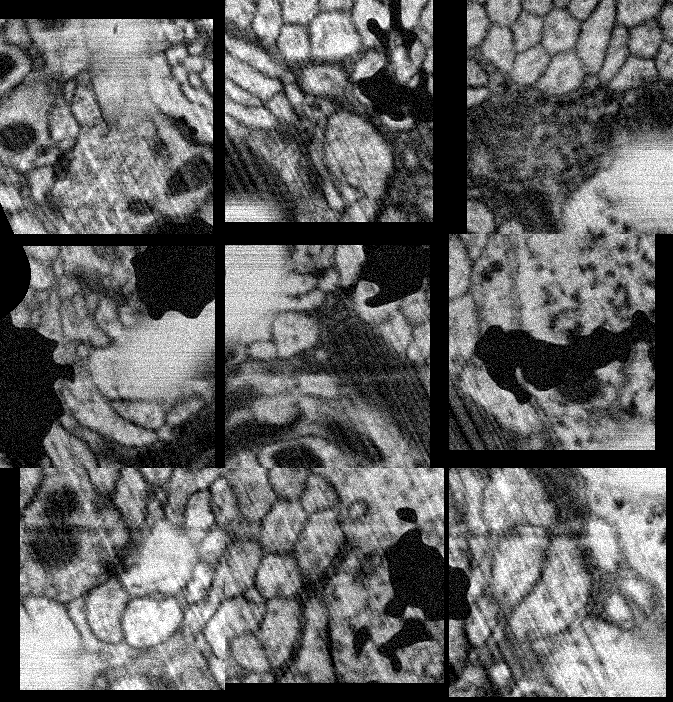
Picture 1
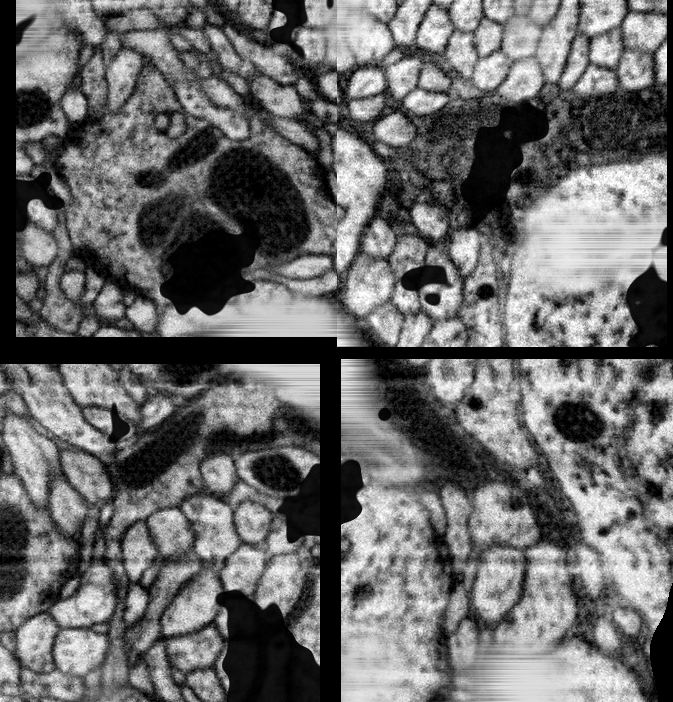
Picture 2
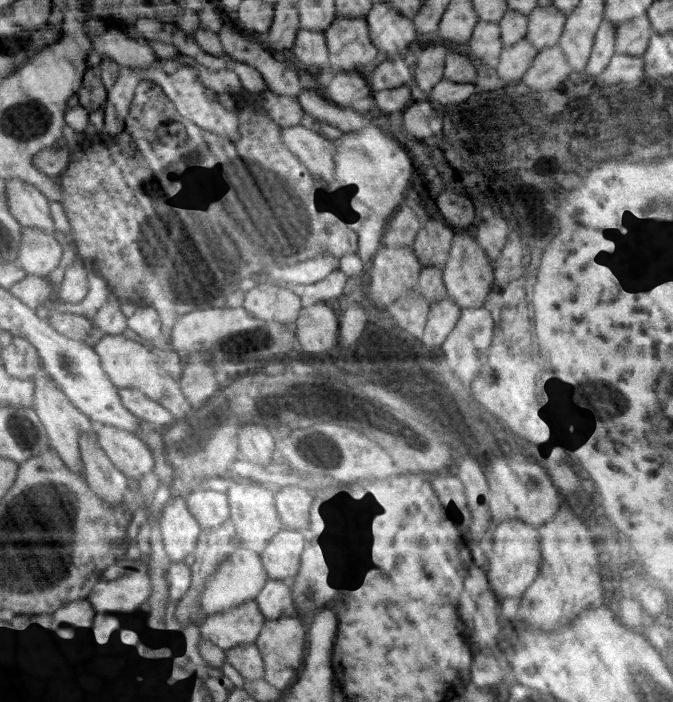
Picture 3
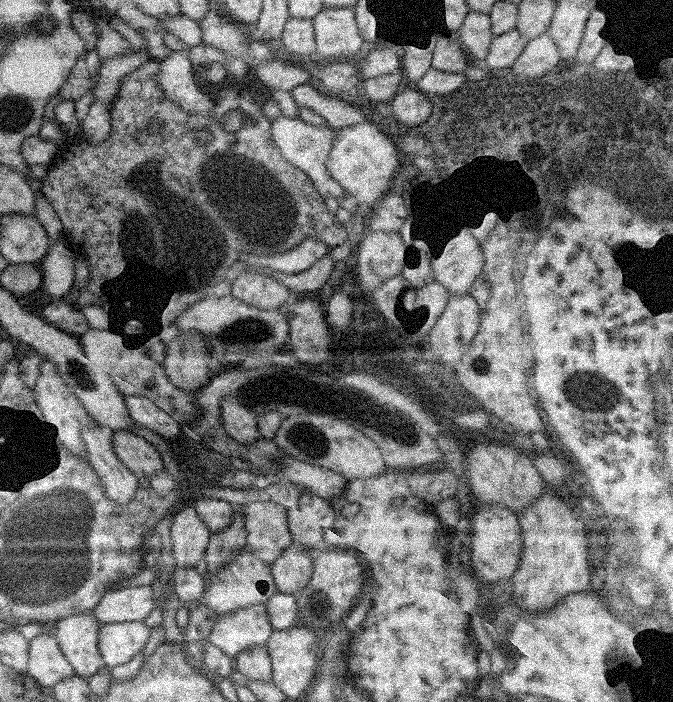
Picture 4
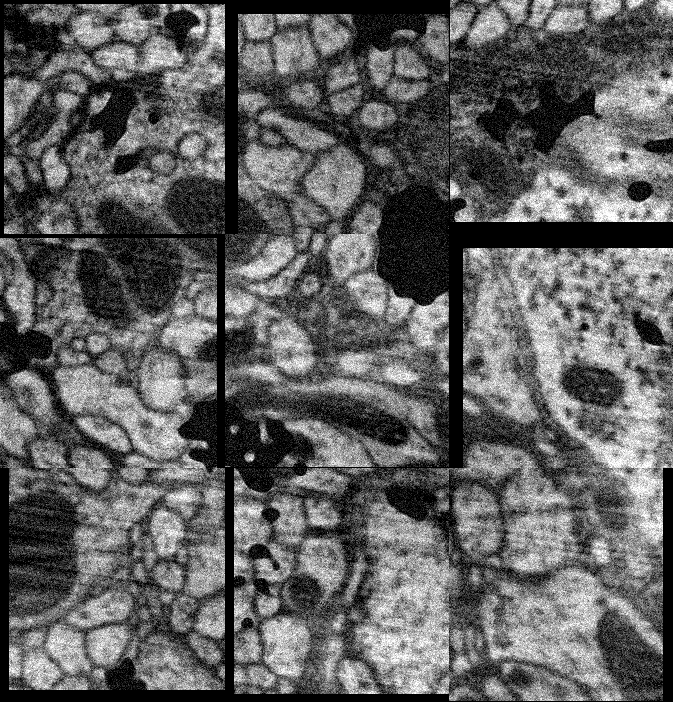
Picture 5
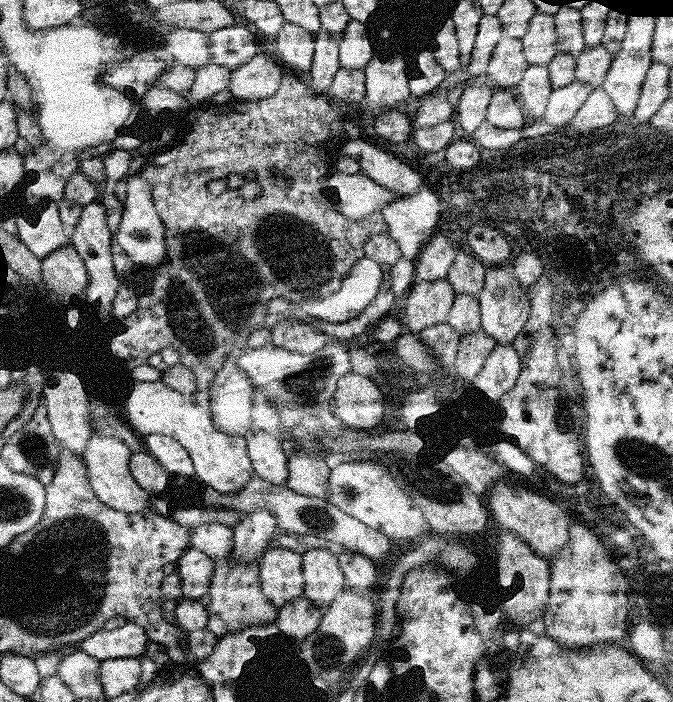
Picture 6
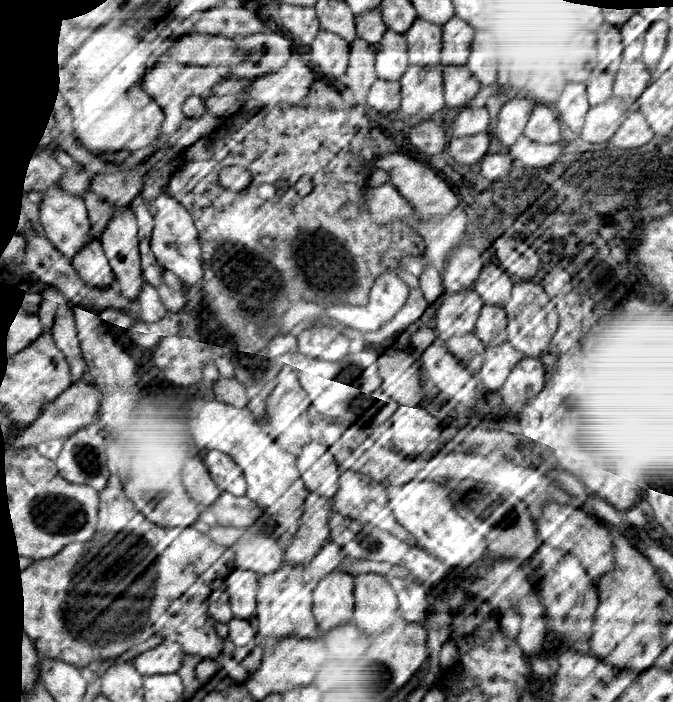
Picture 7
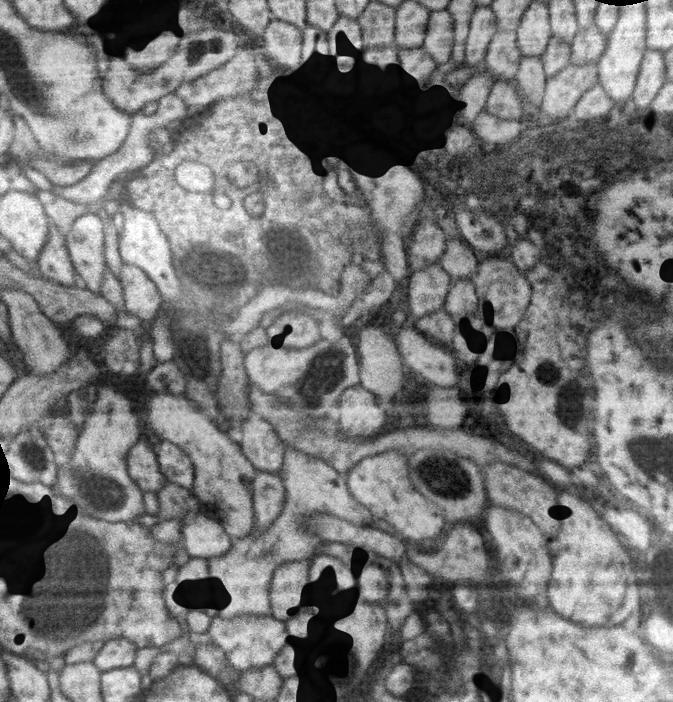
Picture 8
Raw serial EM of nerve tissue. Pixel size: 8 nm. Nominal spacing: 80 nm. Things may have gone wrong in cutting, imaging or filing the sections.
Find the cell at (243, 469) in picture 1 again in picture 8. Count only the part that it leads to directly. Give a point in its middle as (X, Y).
(291, 589)

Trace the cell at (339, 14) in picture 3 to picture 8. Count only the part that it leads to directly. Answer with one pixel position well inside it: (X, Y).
(377, 23)

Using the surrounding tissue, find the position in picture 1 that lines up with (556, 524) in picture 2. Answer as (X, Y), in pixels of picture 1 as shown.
(569, 497)

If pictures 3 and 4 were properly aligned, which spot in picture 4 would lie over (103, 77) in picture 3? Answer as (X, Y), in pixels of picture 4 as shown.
(91, 68)

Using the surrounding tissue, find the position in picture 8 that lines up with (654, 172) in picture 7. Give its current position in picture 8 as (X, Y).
(615, 142)

